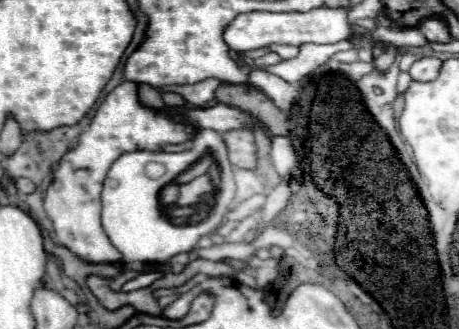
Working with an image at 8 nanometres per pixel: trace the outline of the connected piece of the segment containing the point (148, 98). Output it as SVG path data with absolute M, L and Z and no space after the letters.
M141 85L139 87L139 97L141 97L141 103L151 107L151 109L165 109L165 103L163 103L159 91L149 87L149 85Z

